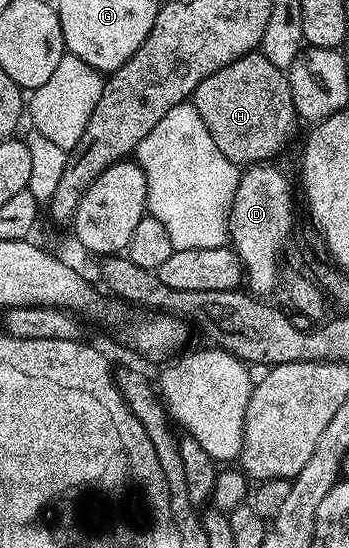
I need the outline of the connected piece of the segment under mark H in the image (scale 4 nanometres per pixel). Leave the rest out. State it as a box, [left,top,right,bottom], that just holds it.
[192,50,300,165]

